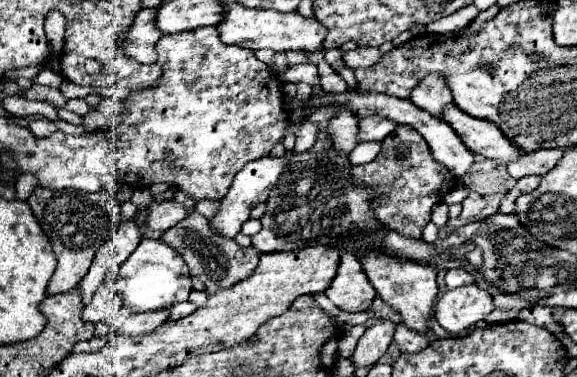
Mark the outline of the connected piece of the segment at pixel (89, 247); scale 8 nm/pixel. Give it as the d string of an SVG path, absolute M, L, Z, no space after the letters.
M36 188L28 204L38 218L38 224L42 226L44 234L48 236L54 256L58 260L56 272L48 282L46 294L64 294L78 286L82 276L88 272L90 262L96 254L96 248L106 242L110 234L116 232L120 224L120 204L118 200L108 192L80 192L80 190L44 190Z

